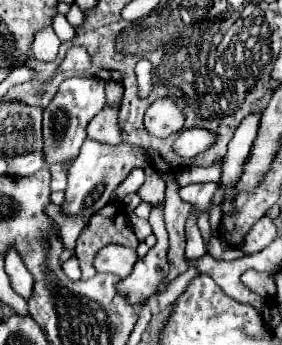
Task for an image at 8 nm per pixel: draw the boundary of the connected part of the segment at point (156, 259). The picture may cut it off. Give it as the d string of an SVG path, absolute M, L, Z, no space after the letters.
M154 207L150 211L150 225L156 235L156 245L146 253L146 257L138 259L132 273L120 281L120 291L132 299L132 305L140 305L144 299L150 299L156 293L156 287L168 275L168 233L164 227L164 213L162 207Z

